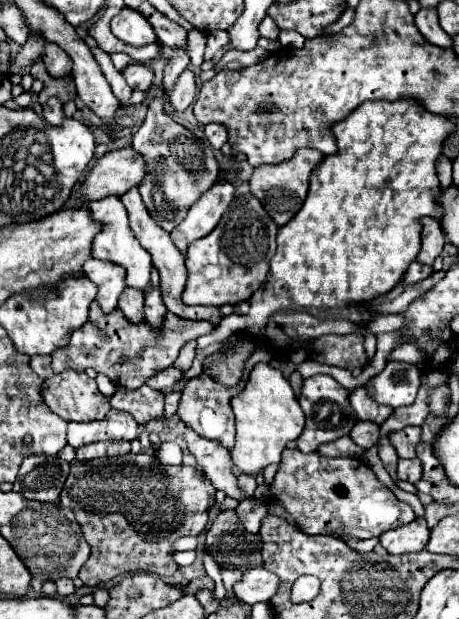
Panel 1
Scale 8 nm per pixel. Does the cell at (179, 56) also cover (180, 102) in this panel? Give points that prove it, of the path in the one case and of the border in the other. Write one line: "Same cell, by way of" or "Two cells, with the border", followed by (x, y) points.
Two cells, with the border (165, 91), (170, 90), (177, 77), (188, 68)

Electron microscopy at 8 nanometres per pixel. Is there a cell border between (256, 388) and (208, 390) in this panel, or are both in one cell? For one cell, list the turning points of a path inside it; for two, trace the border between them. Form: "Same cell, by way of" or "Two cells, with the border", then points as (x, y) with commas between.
Two cells, with the border (230, 450), (233, 448), (234, 436), (236, 435), (231, 401), (233, 397), (240, 395), (244, 391), (246, 381)

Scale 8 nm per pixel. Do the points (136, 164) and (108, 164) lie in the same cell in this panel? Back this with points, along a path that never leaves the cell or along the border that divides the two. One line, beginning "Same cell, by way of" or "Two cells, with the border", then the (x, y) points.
Same cell, by way of (122, 167)

